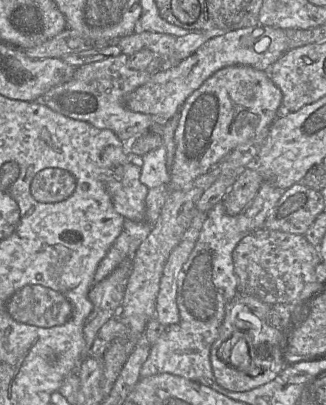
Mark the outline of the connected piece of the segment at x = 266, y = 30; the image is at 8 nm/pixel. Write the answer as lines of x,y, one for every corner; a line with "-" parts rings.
263,25
228,30
210,37
193,54
170,68
153,71
151,78
125,100
126,107
134,112
148,114
153,118
153,129
160,129
179,110
187,98
218,70
245,65
267,71
282,55
289,50
286,31
279,27

